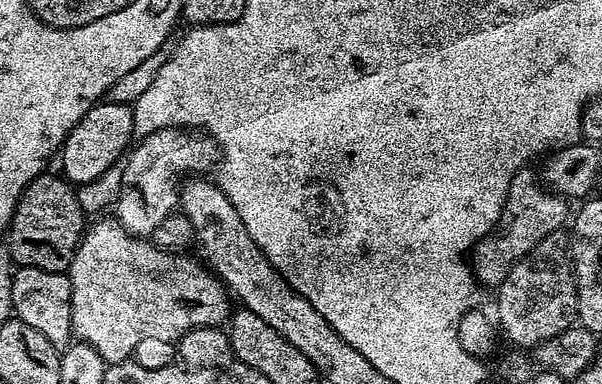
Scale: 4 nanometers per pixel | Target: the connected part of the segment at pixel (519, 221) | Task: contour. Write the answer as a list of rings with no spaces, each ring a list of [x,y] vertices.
[[[524,166],[515,173],[513,180],[517,191],[512,190],[507,194],[507,202],[503,215],[499,217],[497,230],[482,236],[472,247],[469,253],[469,267],[474,279],[479,280],[491,290],[498,289],[499,284],[509,274],[509,270],[518,260],[528,256],[533,249],[542,242],[546,236],[558,233],[563,223],[568,223],[568,201],[562,196],[548,192],[542,183],[530,172],[530,167]]]

